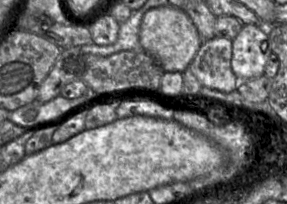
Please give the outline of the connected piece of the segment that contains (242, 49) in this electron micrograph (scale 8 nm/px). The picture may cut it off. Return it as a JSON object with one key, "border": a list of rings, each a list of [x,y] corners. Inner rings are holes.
{"border":[[[243,24],[240,32],[232,39],[231,68],[238,80],[246,81],[264,74],[271,49],[267,27],[260,24]]]}

